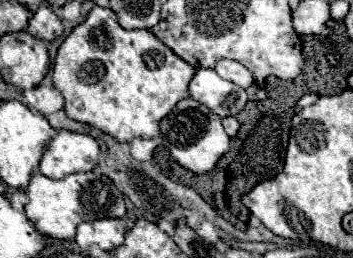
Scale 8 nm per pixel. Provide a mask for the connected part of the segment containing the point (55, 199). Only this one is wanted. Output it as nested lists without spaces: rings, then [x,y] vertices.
[[[32,172],[32,178],[26,186],[26,194],[30,198],[30,202],[26,204],[28,220],[34,222],[38,232],[58,240],[72,240],[76,236],[76,226],[84,220],[108,216],[122,218],[126,214],[122,192],[112,184],[108,176],[96,172],[76,172],[60,180],[46,178],[40,172]]]

